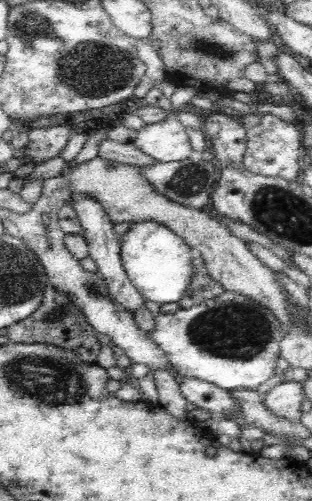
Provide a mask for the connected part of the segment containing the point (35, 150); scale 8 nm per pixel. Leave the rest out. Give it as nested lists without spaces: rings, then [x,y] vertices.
[[[62,125],[29,130],[30,141],[28,141],[28,149],[24,155],[30,157],[30,165],[34,167],[38,163],[56,159],[71,137],[70,130]]]

